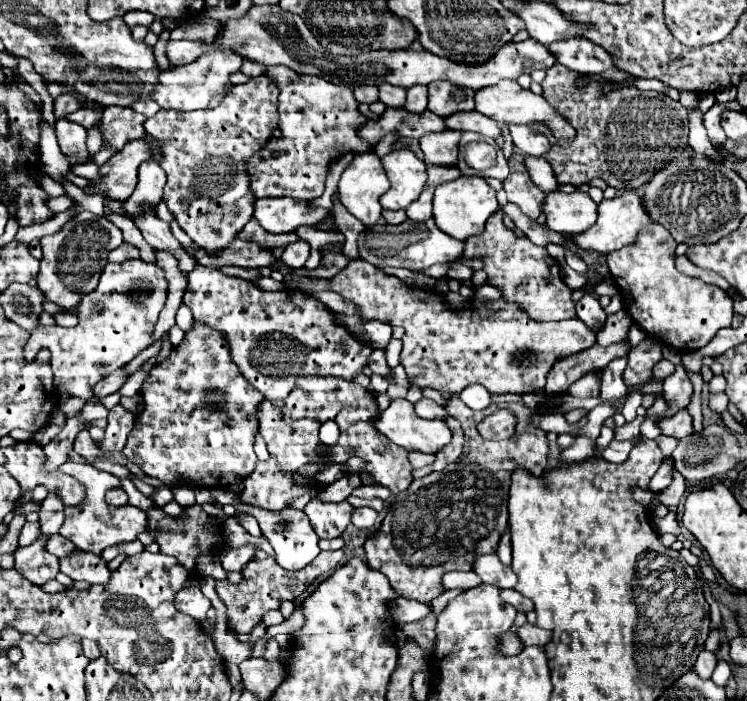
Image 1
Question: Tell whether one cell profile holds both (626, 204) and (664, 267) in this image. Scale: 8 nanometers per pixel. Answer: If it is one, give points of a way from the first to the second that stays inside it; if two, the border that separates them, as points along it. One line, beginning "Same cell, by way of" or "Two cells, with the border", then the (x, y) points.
Two cells, with the border (607, 254), (619, 251), (633, 243), (636, 235), (651, 222)

